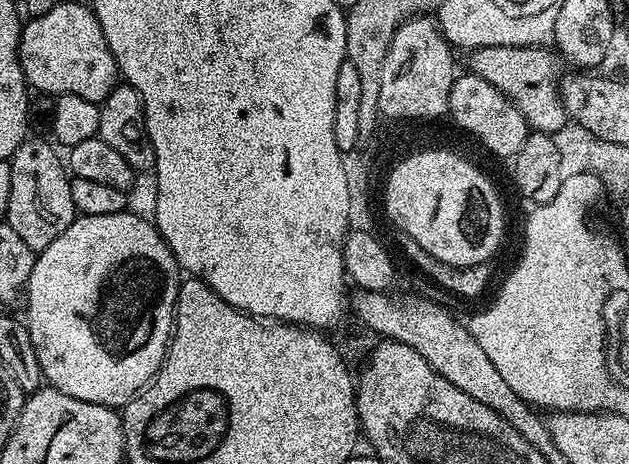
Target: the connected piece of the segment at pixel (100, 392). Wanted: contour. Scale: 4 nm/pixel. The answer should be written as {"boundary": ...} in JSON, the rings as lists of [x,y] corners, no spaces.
{"boundary":[[[132,211],[77,215],[50,246],[38,253],[26,293],[26,323],[43,379],[70,398],[117,410],[135,398],[164,362],[182,279],[182,269],[155,223]]]}

